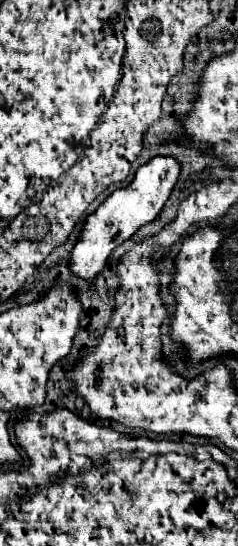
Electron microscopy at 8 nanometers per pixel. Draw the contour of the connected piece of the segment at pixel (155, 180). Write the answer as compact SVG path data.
M158 155L158 157L150 159L146 165L142 165L136 171L134 181L130 183L130 187L116 189L86 219L86 225L84 225L84 229L80 233L80 239L78 239L78 243L76 243L74 251L72 251L70 269L76 275L84 277L84 279L94 279L106 267L106 261L108 261L110 253L114 251L114 247L118 247L120 243L130 239L142 225L150 223L160 213L160 209L168 201L178 177L180 177L180 163L174 157Z

